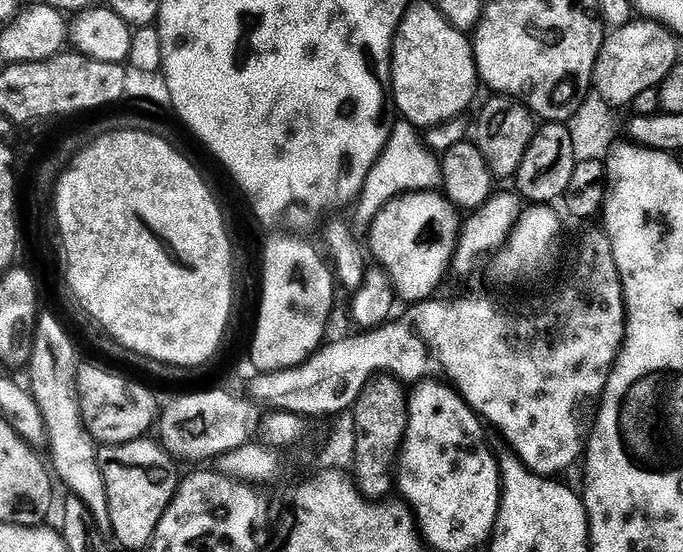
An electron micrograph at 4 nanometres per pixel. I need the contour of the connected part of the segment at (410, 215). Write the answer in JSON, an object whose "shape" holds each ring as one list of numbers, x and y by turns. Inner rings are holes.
{"shape":[[439,191,406,192,390,200,379,214,373,218,372,226,368,231,366,244,372,247,370,256,391,281,395,289,395,295,402,301,423,302,433,295,432,292,444,280,444,274,448,274,452,253,456,248,458,233,458,220,454,218,455,211,447,199]]}

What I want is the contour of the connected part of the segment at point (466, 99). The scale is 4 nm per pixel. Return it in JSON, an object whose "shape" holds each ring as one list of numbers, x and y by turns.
{"shape":[[413,3,400,19,396,34,392,38,392,63,390,65,390,100,396,103,403,119,417,129,432,128,455,118,468,108,476,96,478,73,476,59,472,54,469,37,460,32,436,8,435,3]]}

